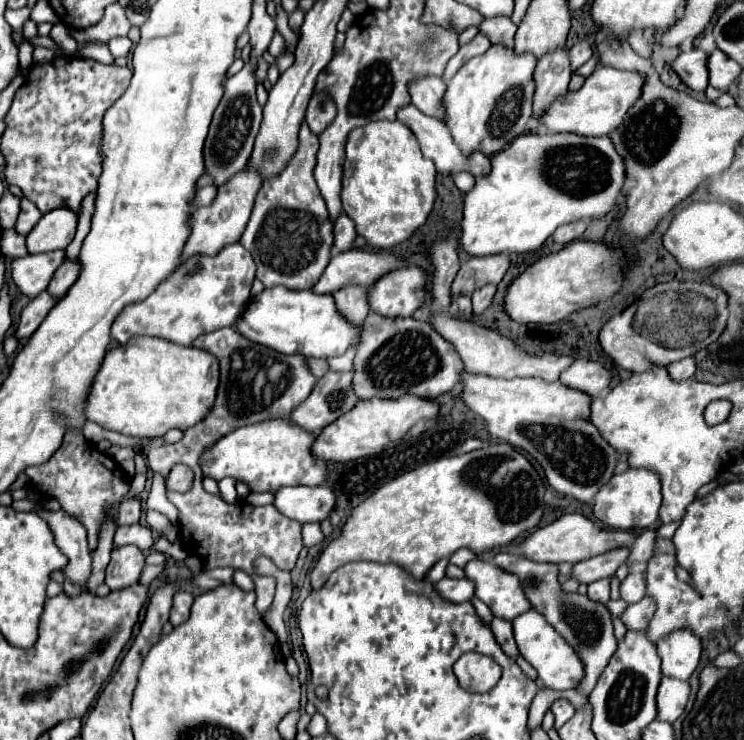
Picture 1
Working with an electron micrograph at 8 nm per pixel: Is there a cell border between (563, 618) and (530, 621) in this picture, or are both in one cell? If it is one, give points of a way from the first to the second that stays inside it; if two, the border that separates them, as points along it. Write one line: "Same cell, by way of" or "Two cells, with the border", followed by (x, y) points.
Two cells, with the border (531, 608), (540, 613), (540, 615), (543, 615), (546, 621), (556, 628), (562, 639), (565, 639), (566, 643), (573, 647), (576, 655), (578, 655)

